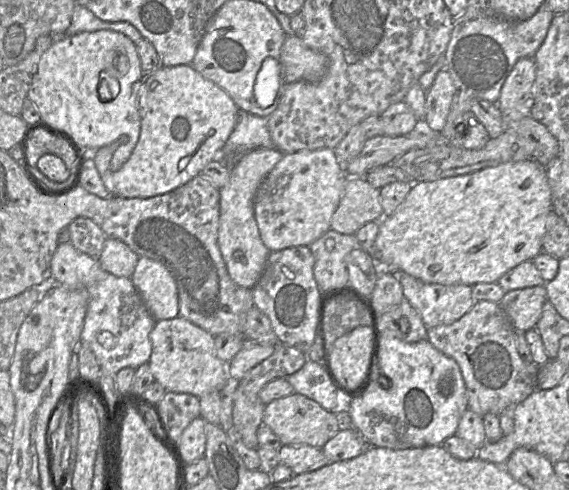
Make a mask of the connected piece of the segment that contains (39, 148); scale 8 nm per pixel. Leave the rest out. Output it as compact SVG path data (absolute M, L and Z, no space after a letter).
M36 130L27 144L27 157L30 165L38 168L37 162L44 154L53 154L60 157L69 172L65 181L59 183L58 186L51 186L51 188L61 188L70 184L74 175L76 156L69 143L44 130Z

